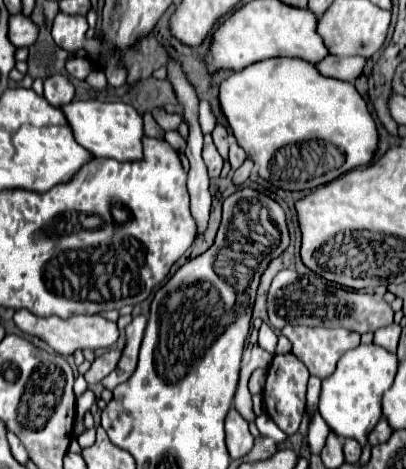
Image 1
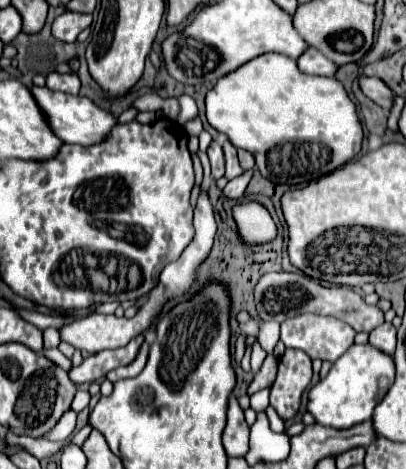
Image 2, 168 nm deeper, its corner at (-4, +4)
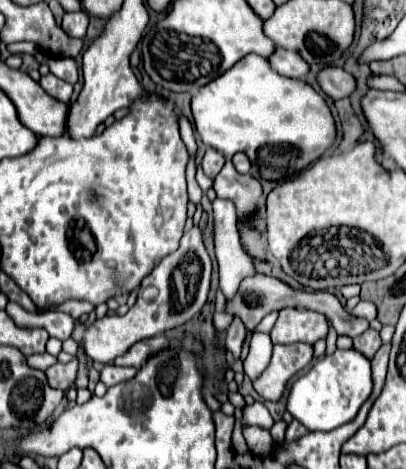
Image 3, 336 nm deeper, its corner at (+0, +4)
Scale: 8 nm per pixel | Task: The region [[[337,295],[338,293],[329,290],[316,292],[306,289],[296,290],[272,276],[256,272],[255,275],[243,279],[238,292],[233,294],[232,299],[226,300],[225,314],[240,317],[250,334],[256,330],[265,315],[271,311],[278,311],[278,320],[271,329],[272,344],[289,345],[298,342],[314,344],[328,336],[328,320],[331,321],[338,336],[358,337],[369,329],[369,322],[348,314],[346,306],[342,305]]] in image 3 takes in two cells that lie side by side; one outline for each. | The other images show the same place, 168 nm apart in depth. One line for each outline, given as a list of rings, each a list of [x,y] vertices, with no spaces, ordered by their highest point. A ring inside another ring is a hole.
[[[256,272],[255,275],[243,279],[239,285],[238,292],[233,294],[232,299],[226,300],[225,314],[240,317],[247,332],[250,334],[256,330],[261,319],[271,313],[271,311],[279,312],[284,308],[314,310],[322,312],[327,317],[327,320],[331,321],[338,336],[358,337],[358,335],[369,329],[369,322],[361,317],[354,317],[348,314],[346,306],[342,305],[337,295],[338,293],[329,290],[316,292],[306,291],[306,289],[296,290],[296,288],[272,276]]]
[[[284,308],[271,329],[272,344],[309,343],[328,336],[328,320],[322,312],[300,308]]]

